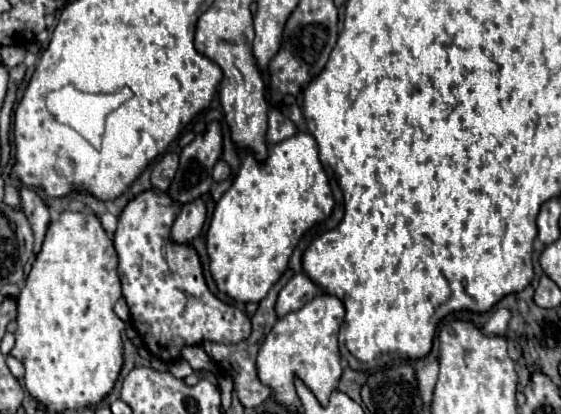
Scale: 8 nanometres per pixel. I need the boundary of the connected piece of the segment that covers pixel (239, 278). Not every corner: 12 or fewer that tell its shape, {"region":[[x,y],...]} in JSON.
{"region":[[310,133],[248,153],[206,251],[258,303],[334,207]]}

